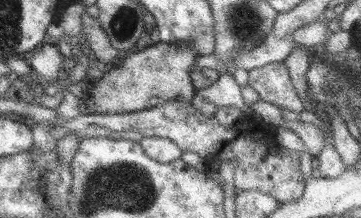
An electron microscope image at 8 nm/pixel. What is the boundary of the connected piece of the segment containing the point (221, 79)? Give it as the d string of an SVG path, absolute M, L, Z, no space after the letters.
M219 73L213 84L195 89L195 93L198 93L203 99L207 99L209 103L213 103L216 108L235 107L243 112L245 117L251 117L252 111L243 103L239 89L241 86L233 80L232 74Z

